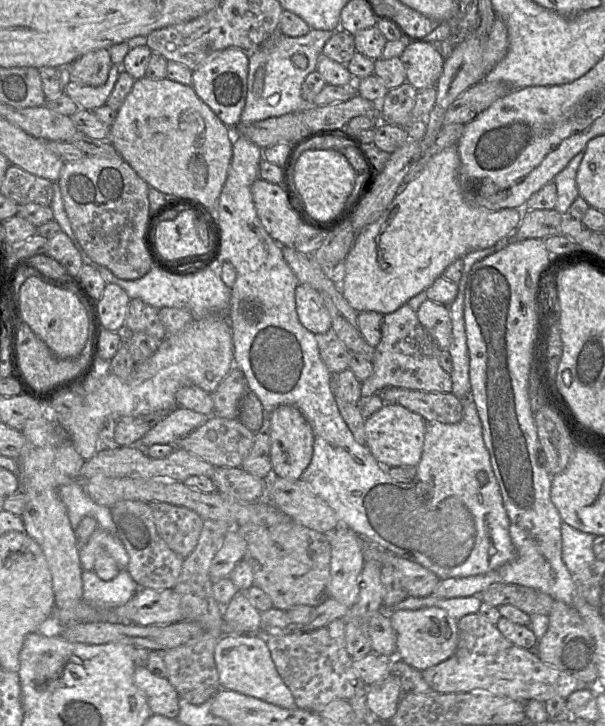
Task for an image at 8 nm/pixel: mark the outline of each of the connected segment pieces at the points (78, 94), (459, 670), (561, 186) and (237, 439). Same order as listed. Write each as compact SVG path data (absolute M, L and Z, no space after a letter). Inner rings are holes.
M113 64L109 70L108 79L104 85L93 87L70 81L64 87L63 92L80 108L94 111L96 108L106 104L121 71L121 66Z
M478 612L463 616L457 621L457 627L458 643L453 655L439 664L421 671L423 678L435 692L486 692L523 703L529 700L539 700L545 703L556 696L567 699L571 693L589 687L584 681L544 663L535 651L518 647L508 641L495 625L489 623Z
M584 151L579 152L553 179L557 189L557 201L554 209L562 215L568 214L570 206L579 196L576 174L583 157Z
M217 415L209 416L202 426L184 436L175 445L182 448L215 467L241 467L248 456L253 443L255 433L247 428L239 419L227 419Z

